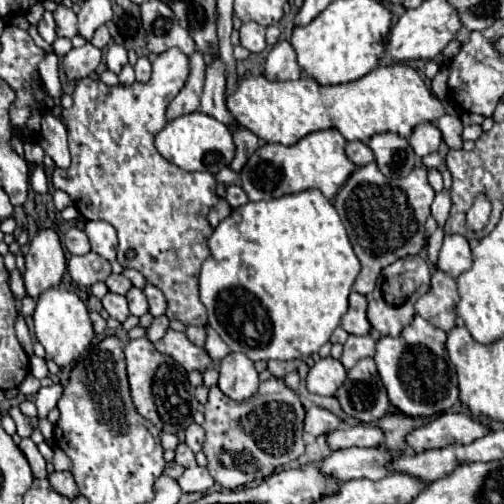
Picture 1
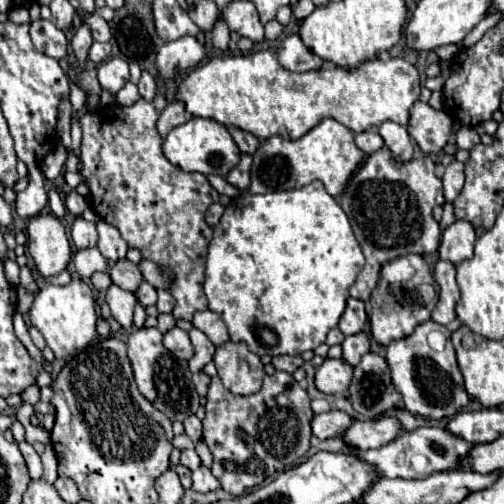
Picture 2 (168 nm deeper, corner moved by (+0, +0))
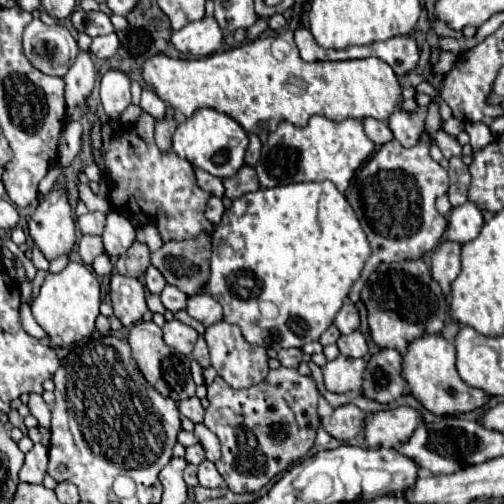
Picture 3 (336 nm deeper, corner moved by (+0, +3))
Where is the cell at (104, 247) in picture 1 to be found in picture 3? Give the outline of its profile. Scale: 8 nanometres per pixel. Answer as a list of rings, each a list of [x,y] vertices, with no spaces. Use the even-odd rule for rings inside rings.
[[[117,211],[107,213],[107,227],[103,231],[103,243],[105,243],[105,253],[111,257],[123,255],[129,245],[135,241],[135,225],[127,217],[123,217]]]

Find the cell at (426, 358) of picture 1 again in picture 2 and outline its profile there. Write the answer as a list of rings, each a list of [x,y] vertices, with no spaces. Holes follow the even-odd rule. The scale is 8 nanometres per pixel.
[[[423,322],[415,328],[415,332],[407,338],[395,340],[387,346],[385,350],[385,360],[391,370],[391,380],[395,390],[403,396],[405,408],[413,416],[421,416],[427,420],[439,420],[439,418],[449,418],[455,416],[463,406],[469,404],[469,396],[463,388],[463,376],[457,366],[455,350],[449,340],[449,330],[437,322]],[[431,330],[439,330],[447,336],[447,344],[443,352],[435,352],[427,344],[427,336]]]

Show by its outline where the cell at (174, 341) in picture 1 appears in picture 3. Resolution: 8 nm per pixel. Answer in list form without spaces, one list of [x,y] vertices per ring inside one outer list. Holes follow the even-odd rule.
[[[177,319],[167,321],[165,327],[163,327],[163,339],[165,339],[165,343],[169,347],[177,349],[179,353],[187,355],[187,357],[191,355],[197,337],[199,335],[197,335],[197,331],[193,327],[189,327],[189,325],[185,325],[185,323],[177,321]]]

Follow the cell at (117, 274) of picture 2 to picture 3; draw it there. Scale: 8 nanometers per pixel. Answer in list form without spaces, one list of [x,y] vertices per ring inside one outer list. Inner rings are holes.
[[[135,241],[127,249],[127,253],[119,257],[119,261],[115,265],[115,271],[121,273],[121,275],[127,275],[127,277],[137,277],[137,279],[143,281],[143,275],[145,275],[147,267],[151,265],[149,257],[151,257],[149,247],[141,241]]]

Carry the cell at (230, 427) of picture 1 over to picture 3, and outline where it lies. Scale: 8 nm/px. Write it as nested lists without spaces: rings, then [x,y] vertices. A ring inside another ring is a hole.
[[[279,367],[275,371],[269,371],[269,375],[261,383],[249,389],[231,389],[221,377],[215,377],[215,381],[207,387],[207,399],[209,407],[205,409],[205,425],[221,441],[221,459],[215,465],[233,493],[259,491],[275,475],[287,471],[291,463],[307,455],[307,451],[313,447],[315,431],[319,427],[319,391],[313,377],[303,377],[297,373],[297,369]]]

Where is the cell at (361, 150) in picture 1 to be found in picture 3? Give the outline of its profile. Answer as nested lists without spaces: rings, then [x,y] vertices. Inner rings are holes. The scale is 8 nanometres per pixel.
[[[367,117],[367,119],[363,119],[363,127],[365,127],[365,135],[375,145],[383,145],[383,143],[387,143],[387,141],[393,139],[393,133],[391,133],[387,121],[379,121],[379,119]]]

